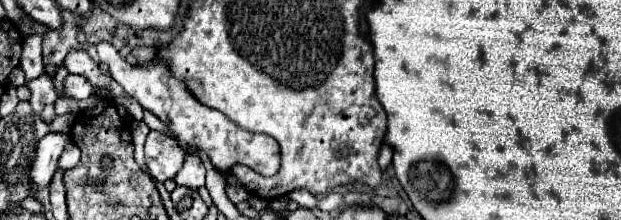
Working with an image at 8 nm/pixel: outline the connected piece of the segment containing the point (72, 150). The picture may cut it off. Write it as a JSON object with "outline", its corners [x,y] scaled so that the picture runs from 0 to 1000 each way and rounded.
{"outline":[[[111,645],[108,664],[105,664],[105,682],[101,682],[101,700],[98,700],[98,718],[95,718],[95,745],[92,745],[92,764],[98,764],[98,773],[114,768],[129,736],[130,691],[126,664],[121,664],[118,645]]]}

